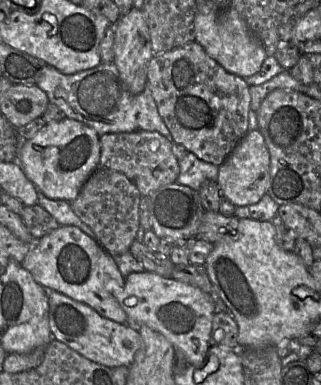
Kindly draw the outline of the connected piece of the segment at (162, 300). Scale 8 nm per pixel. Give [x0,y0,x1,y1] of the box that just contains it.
[108,271,217,368]

